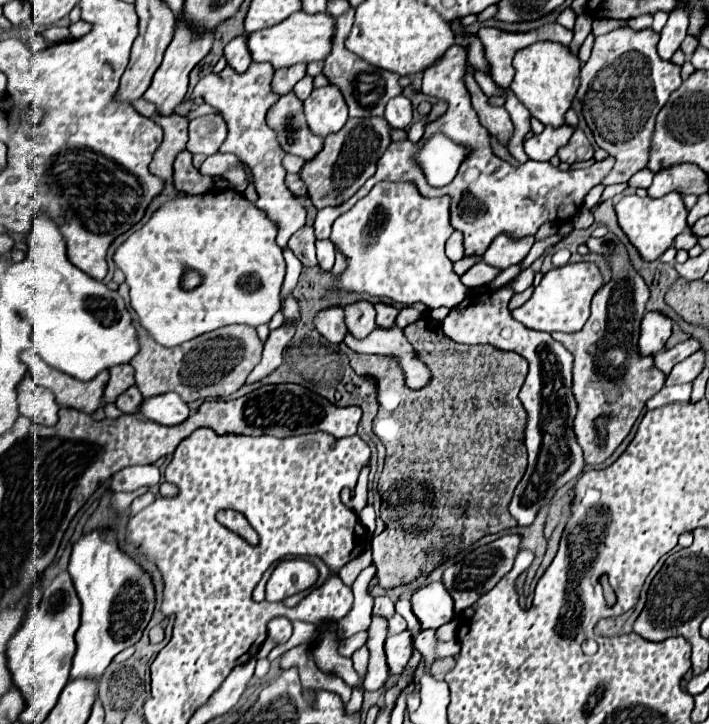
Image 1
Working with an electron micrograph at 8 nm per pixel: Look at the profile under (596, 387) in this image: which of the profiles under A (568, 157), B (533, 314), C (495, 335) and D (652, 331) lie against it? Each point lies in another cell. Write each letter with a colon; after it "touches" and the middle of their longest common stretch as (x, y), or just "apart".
A: apart
B: touches (585, 321)
C: touches (572, 396)
D: touches (638, 338)

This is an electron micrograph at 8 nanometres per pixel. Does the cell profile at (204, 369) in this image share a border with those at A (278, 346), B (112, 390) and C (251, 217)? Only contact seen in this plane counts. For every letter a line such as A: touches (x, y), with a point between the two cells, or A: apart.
A: touches (256, 364)
B: touches (134, 373)
C: touches (196, 336)

